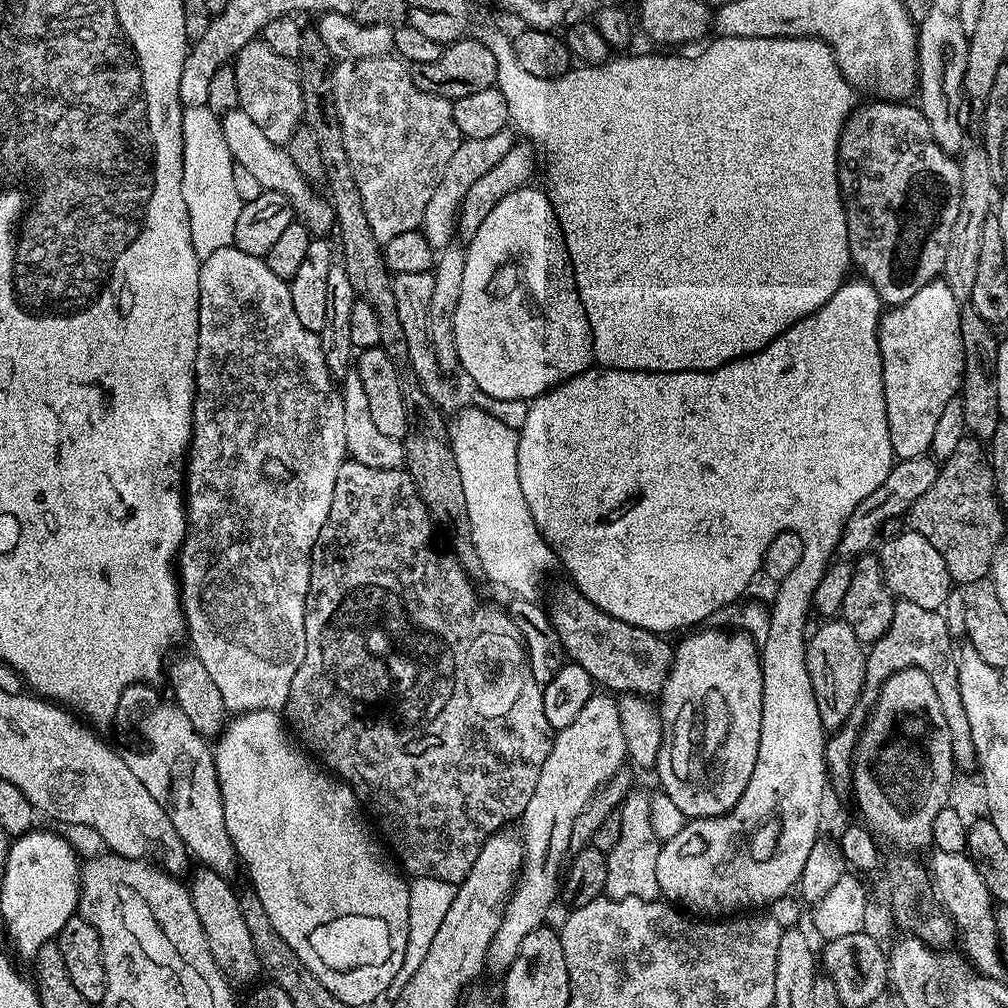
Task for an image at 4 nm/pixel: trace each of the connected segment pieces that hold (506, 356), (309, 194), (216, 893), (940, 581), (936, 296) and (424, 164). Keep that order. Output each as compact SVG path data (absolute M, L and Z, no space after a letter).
M525 186L506 194L498 202L498 206L494 206L494 210L490 210L486 222L482 222L482 226L478 226L478 234L474 234L474 238L467 241L464 269L462 270L462 294L458 298L458 306L454 314L454 342L458 350L462 372L465 372L488 395L489 401L522 400L531 402L544 392L549 392L556 385L574 378L580 372L585 372L593 363L590 322L586 318L582 298L576 289L576 275L572 273L572 259L568 257L564 235L560 232L560 223L548 200L547 191L540 189L539 192L536 186Z
M239 110L223 113L220 129L226 138L226 146L230 146L233 161L241 169L244 167L261 184L259 187L263 191L277 192L287 198L292 204L293 213L307 224L313 233L324 234L328 227L333 227L334 213L331 203L312 189L315 187L300 173L298 166L294 164L294 158L290 158L287 147L270 142L270 138L262 134L250 114Z
M203 866L197 869L192 876L190 891L198 922L202 922L202 930L206 934L206 946L210 946L214 962L229 982L236 986L248 984L256 975L261 975L262 969L258 954L254 950L254 938L250 938L250 926L246 926L246 918L242 918L240 896L228 885L231 883L214 870Z
M905 530L892 540L884 540L879 548L884 584L893 597L915 602L926 610L940 610L947 605L948 595L954 590L954 582L946 570L946 562L942 562L942 554L938 554L938 550L934 550L934 546L930 546L922 534Z
M942 278L931 280L910 302L889 307L880 318L882 382L888 411L892 455L909 460L931 449L938 417L946 402L957 399L964 377L960 333L961 301Z
M389 54L378 58L342 60L335 66L330 98L342 126L346 158L350 158L350 170L354 170L358 194L362 194L366 222L370 222L374 238L378 238L383 246L390 242L390 238L398 238L398 234L414 232L421 227L426 202L430 202L454 154L461 151L462 137L458 126L454 126L452 101L426 94L426 90L418 90L418 86L414 86L409 65L403 59Z

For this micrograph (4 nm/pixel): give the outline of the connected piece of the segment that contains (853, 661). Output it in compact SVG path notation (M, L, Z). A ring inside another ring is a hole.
M828 618L806 640L806 670L818 702L818 718L825 729L840 728L850 718L866 678L866 648L842 618Z

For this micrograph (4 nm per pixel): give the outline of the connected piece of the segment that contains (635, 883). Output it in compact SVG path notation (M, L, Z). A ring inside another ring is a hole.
M633 790L618 809L621 836L617 845L606 854L606 886L604 896L610 900L621 900L627 896L637 896L643 900L661 899L658 884L658 854L661 841L654 834L654 822L650 814L649 793Z

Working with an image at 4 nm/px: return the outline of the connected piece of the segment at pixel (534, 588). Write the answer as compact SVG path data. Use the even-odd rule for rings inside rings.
M487 407L459 409L458 420L451 427L454 458L458 458L458 474L462 474L462 491L466 493L466 514L470 518L470 534L474 550L482 562L482 573L496 584L509 588L513 597L522 600L536 600L539 597L540 583L544 572L557 567L558 558L536 529L530 506L526 506L526 497L522 494L522 485L518 482L518 442L517 429L503 424Z

